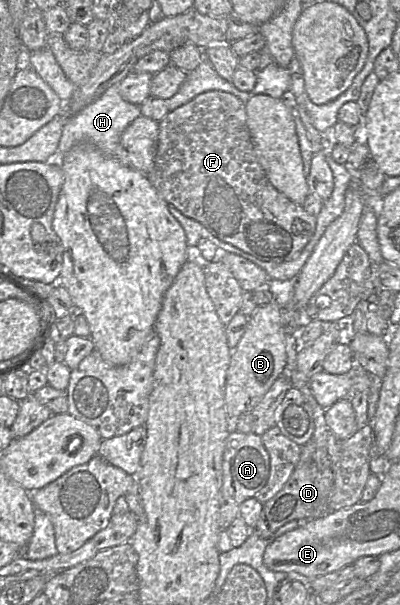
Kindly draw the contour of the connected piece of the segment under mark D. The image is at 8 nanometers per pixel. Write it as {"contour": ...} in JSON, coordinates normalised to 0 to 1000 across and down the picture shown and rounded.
{"contour":[[[915,701],[898,709],[883,721],[855,731],[855,754],[843,765],[833,765],[818,739],[798,737],[785,729],[773,727],[753,737],[753,750],[745,767],[730,785],[713,798],[708,807],[673,828],[658,831],[658,840],[648,860],[635,874],[655,889],[673,889],[693,874],[715,864],[743,860],[750,863],[813,855],[850,841],[875,838],[900,830],[903,817],[915,795],[928,783],[923,767],[933,752],[935,712],[928,701]]]}

